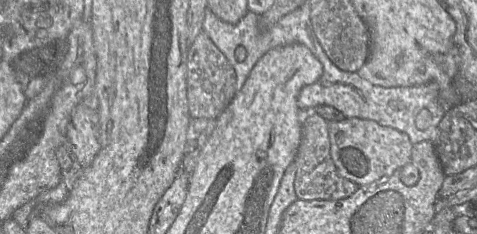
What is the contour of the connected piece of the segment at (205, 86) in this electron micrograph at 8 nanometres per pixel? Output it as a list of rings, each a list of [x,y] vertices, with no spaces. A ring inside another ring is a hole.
[[[203,31],[189,46],[187,52],[186,92],[190,117],[208,120],[216,120],[237,93],[233,67]]]

